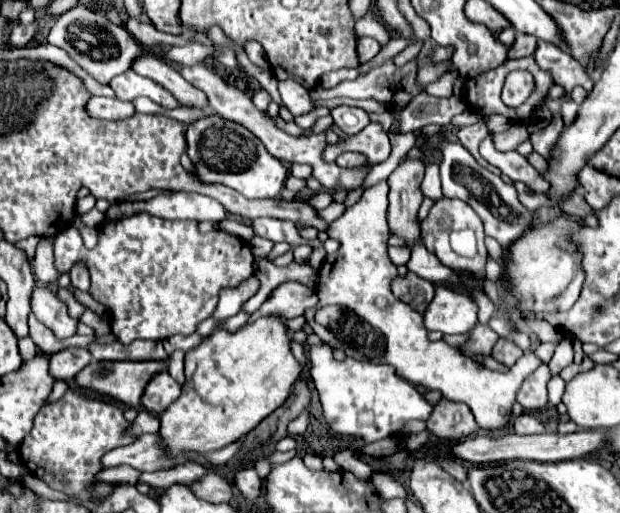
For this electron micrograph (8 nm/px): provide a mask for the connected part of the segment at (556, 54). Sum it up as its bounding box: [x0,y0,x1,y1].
[533,41,595,95]

